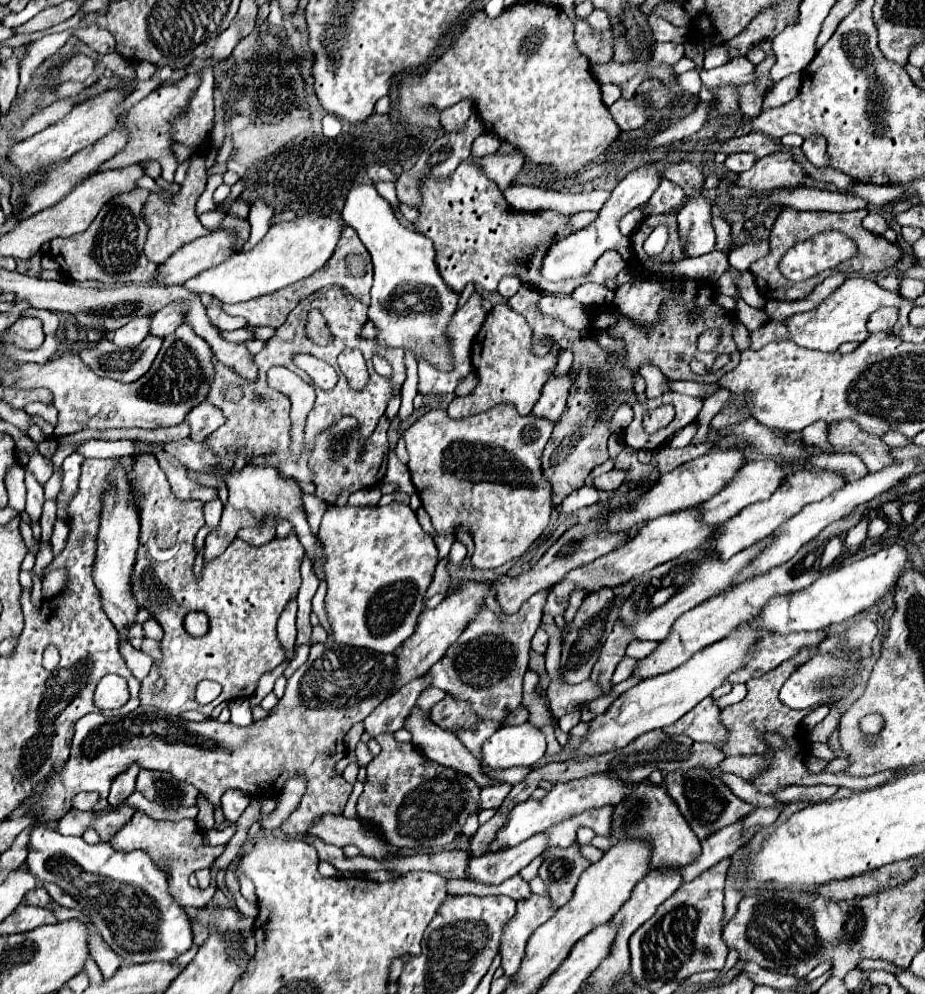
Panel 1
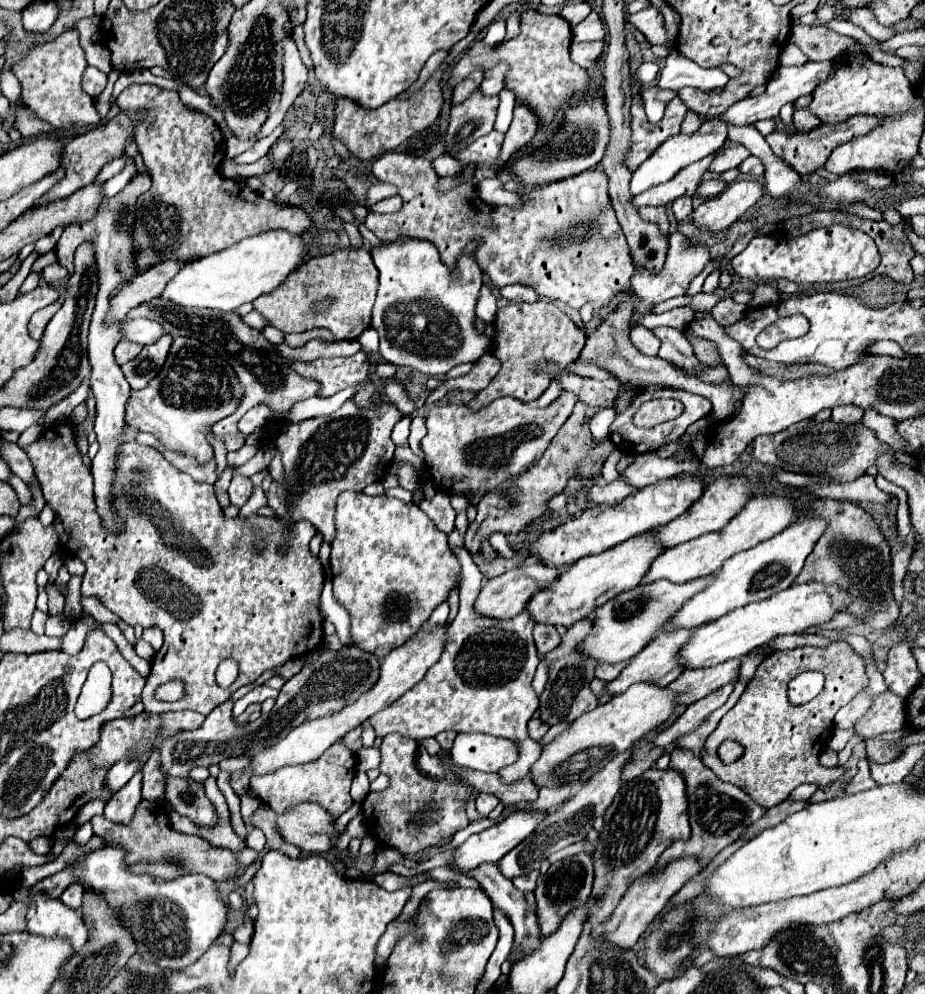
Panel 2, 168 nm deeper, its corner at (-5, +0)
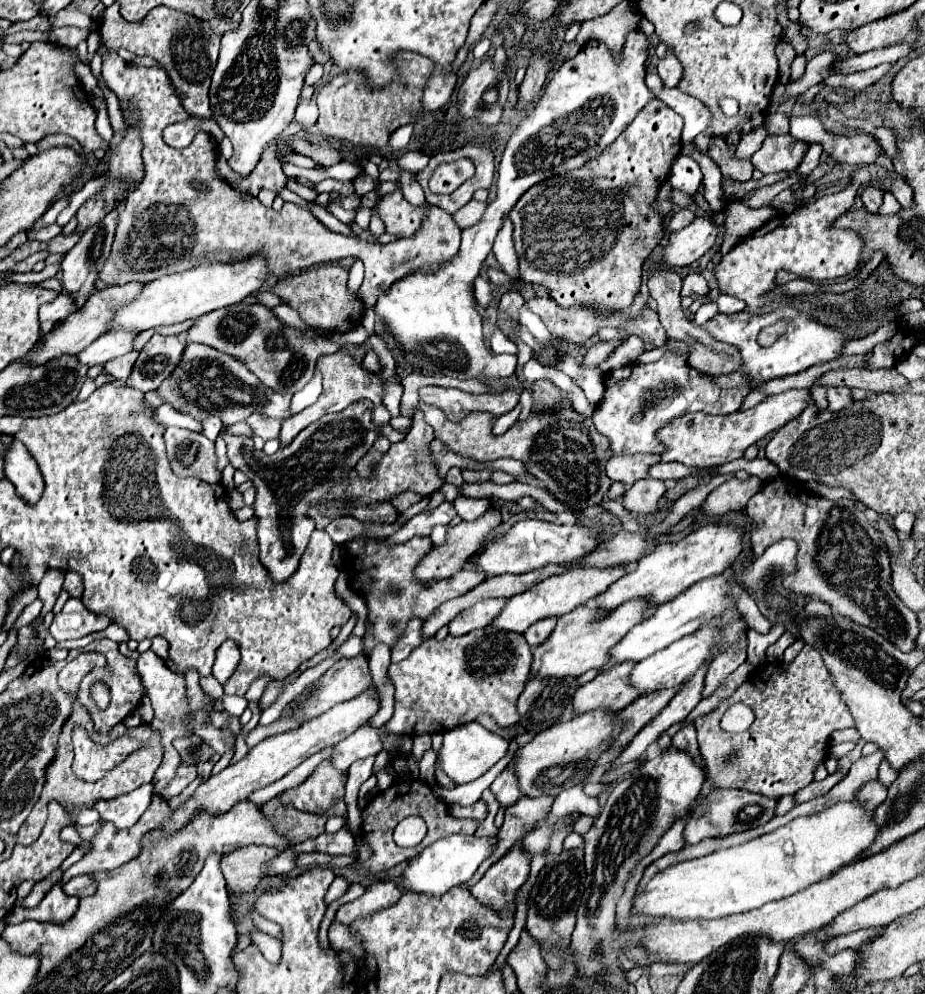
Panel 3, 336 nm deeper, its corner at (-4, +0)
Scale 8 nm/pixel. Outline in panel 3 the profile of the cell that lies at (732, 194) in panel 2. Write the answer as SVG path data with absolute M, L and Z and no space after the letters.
M696 217L692 225L670 233L668 245L660 251L660 263L670 269L686 267L700 259L716 243L716 237L718 225L710 219Z

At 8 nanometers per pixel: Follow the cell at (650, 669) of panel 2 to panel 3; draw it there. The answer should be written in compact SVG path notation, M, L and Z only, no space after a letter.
M620 663L616 665L616 669L600 673L586 685L578 687L572 697L574 715L594 709L604 709L614 713L630 705L634 699L638 699L640 693L628 683L632 667L634 663Z

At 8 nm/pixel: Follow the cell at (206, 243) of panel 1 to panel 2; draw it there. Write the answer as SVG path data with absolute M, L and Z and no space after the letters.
M161 261L161 265L155 265L153 269L133 277L111 297L111 313L107 321L123 321L129 309L159 297L167 281L171 281L187 263L191 261Z

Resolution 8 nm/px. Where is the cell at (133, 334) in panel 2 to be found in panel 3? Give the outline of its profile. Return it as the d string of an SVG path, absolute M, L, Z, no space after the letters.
M116 331L116 333L104 333L100 335L94 343L88 345L88 349L80 351L76 355L76 359L80 361L80 365L86 367L94 367L94 365L104 365L106 361L120 357L128 351L132 351L132 341L136 335L132 333L124 333L124 331Z

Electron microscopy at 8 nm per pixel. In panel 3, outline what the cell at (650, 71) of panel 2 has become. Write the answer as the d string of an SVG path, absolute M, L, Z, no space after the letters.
M658 73L646 75L645 83L648 89L654 93L656 99L664 101L668 107L672 107L676 113L684 119L684 131L682 131L682 143L692 143L692 139L710 127L712 117L708 107L702 101L696 101L694 97L688 97L686 93L680 93L678 89L666 89Z

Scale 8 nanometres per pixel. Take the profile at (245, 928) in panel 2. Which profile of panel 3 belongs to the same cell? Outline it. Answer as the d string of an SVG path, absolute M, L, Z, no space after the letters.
M254 931L252 933L252 941L254 945L258 945L258 949L264 953L264 957L270 961L270 963L278 963L280 957L282 957L282 943L262 931Z

